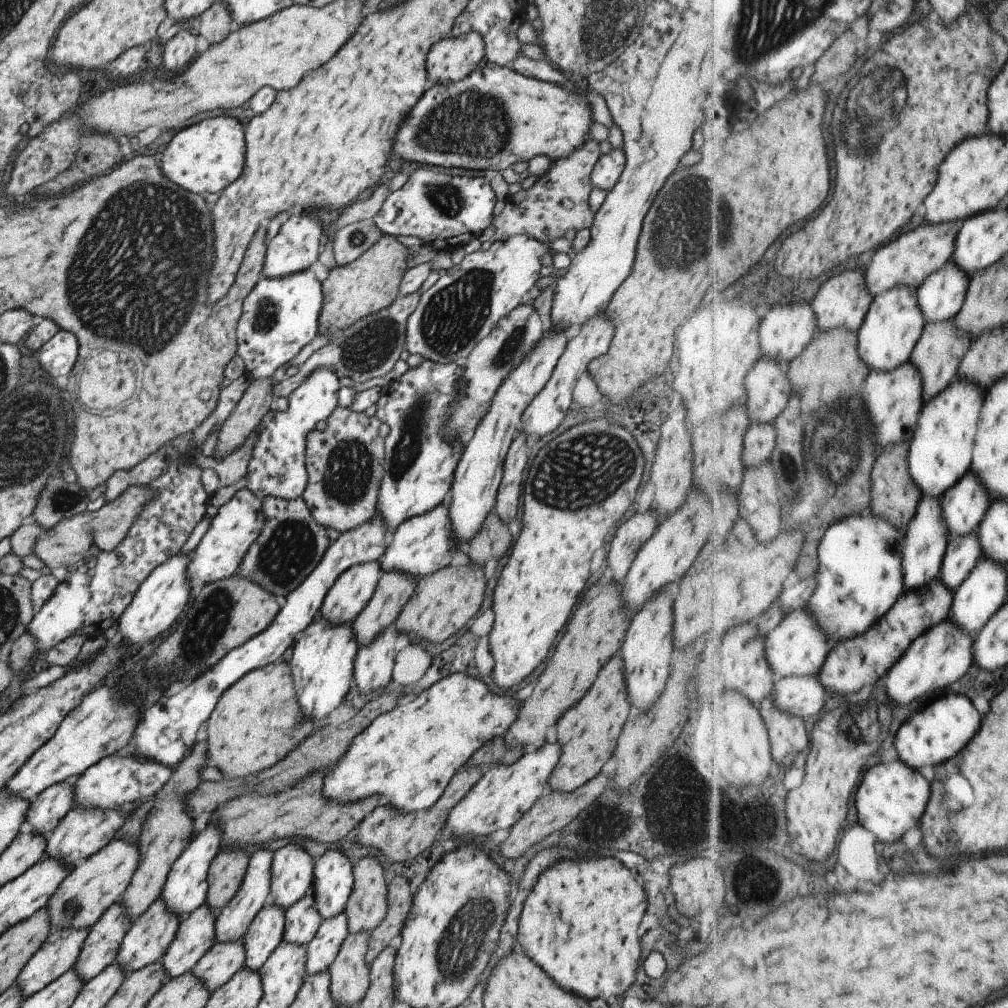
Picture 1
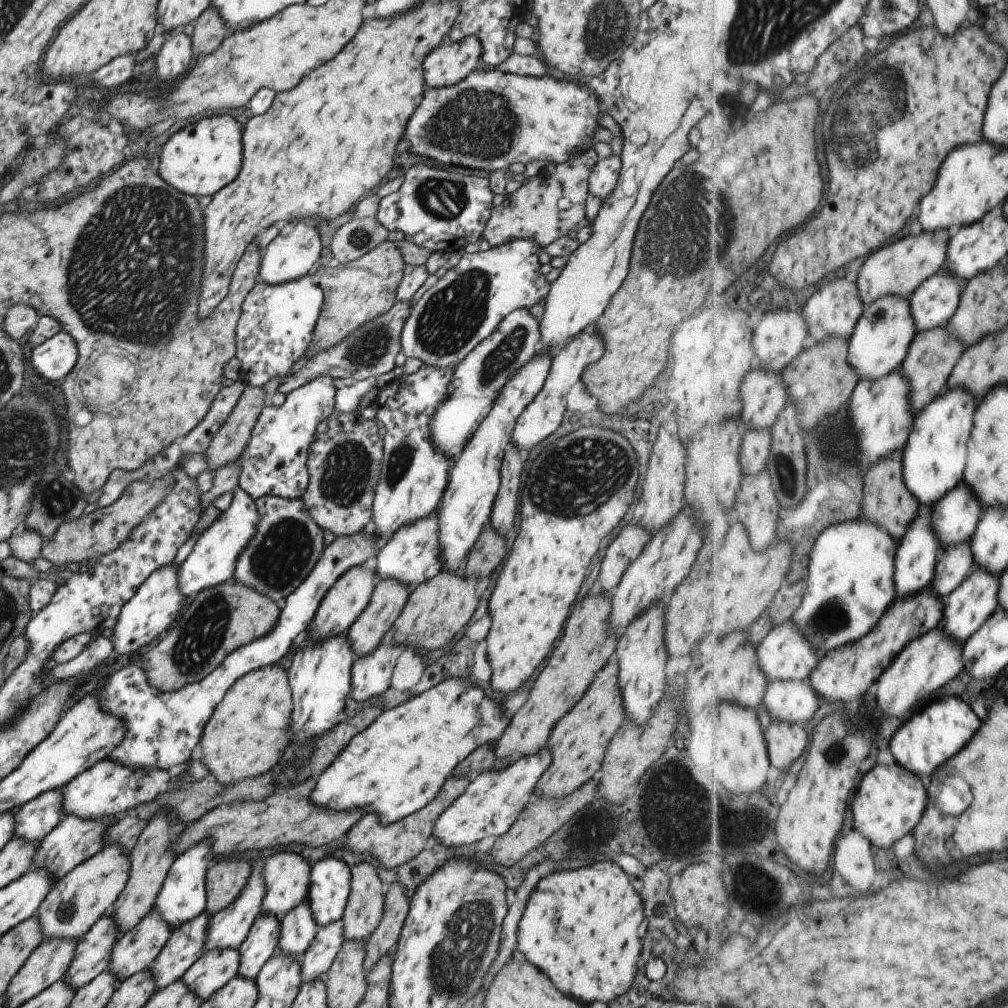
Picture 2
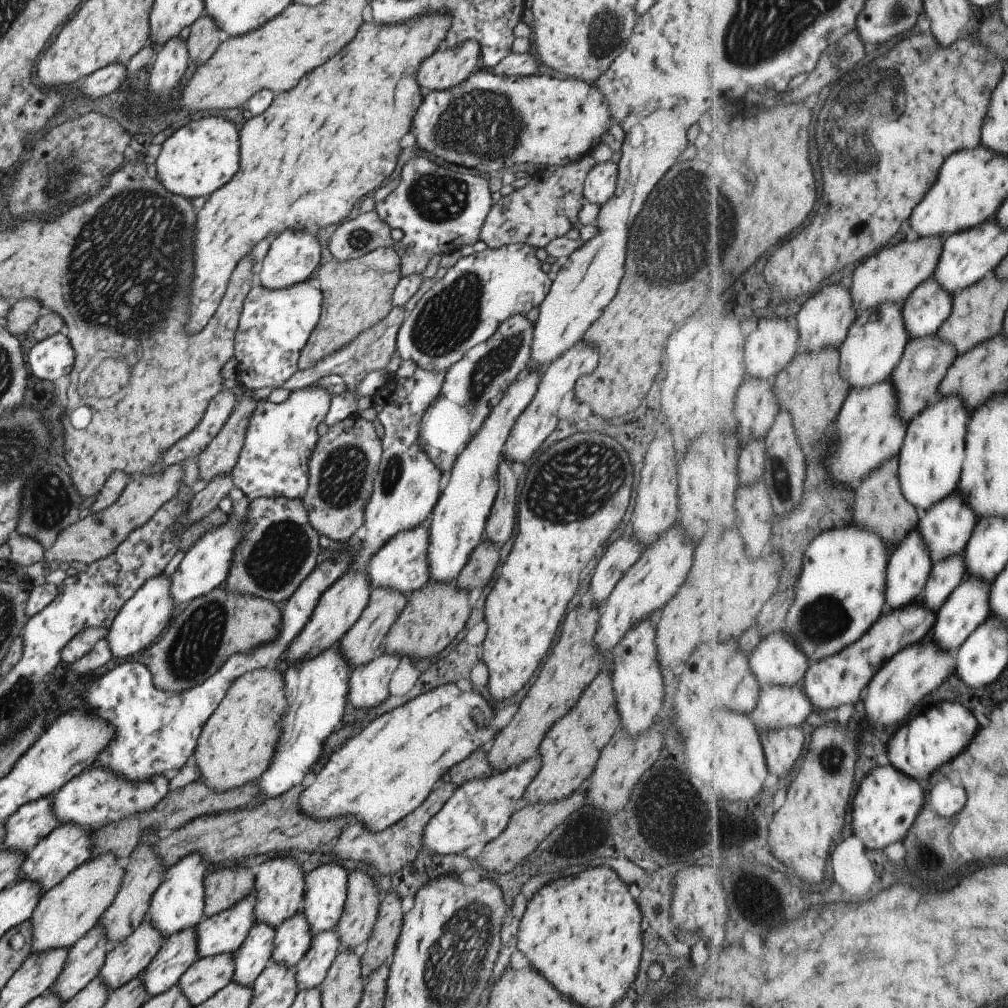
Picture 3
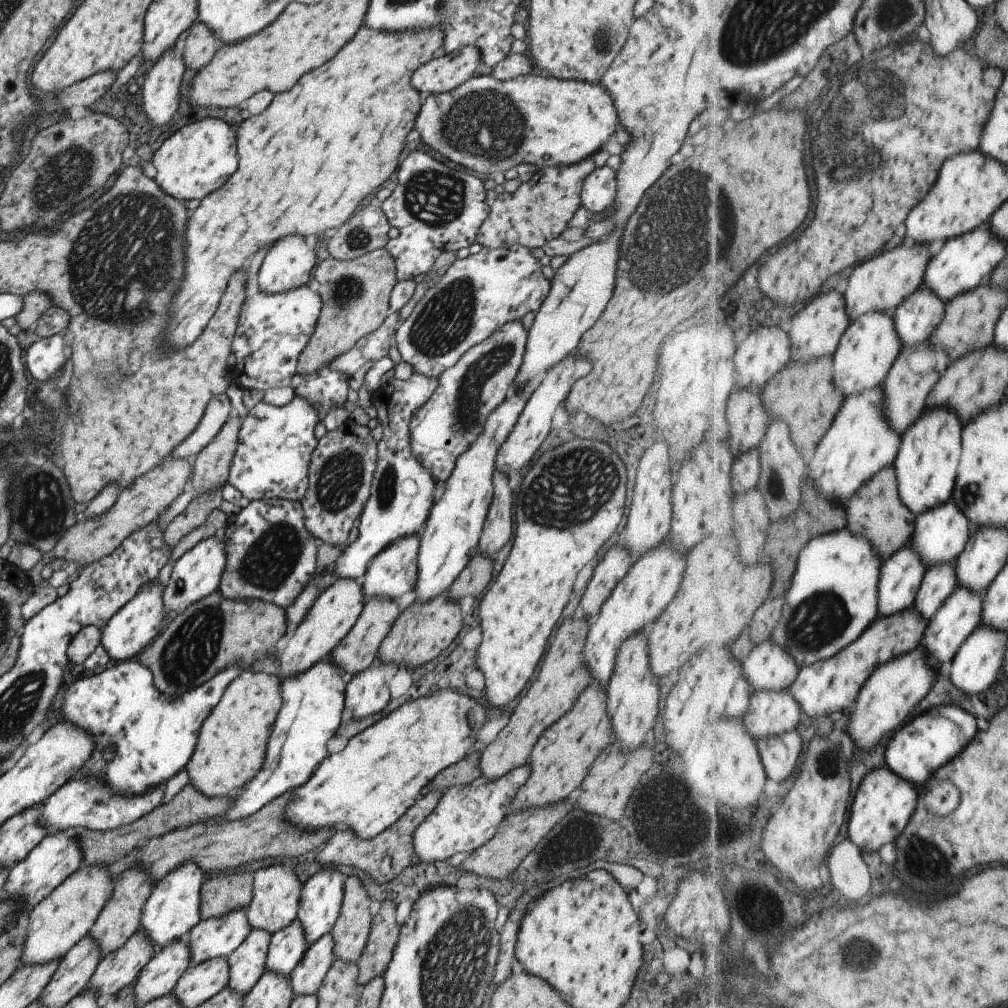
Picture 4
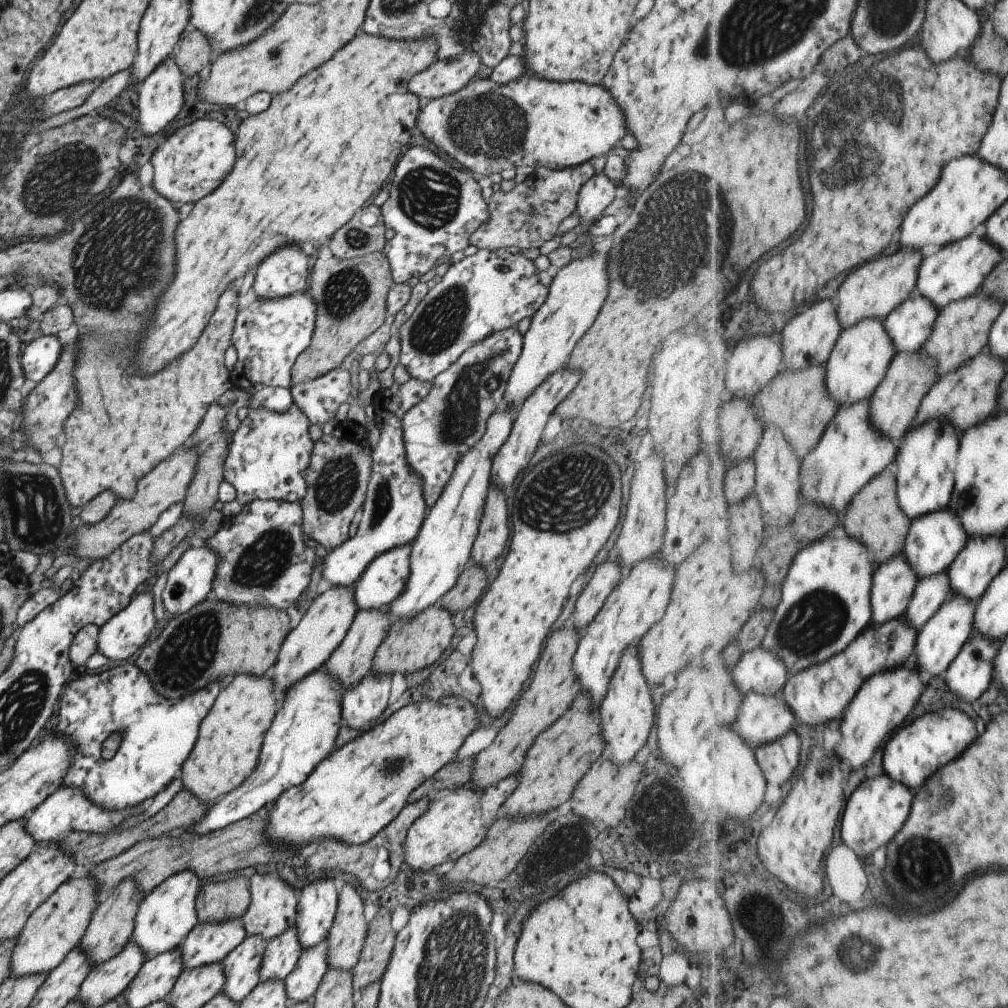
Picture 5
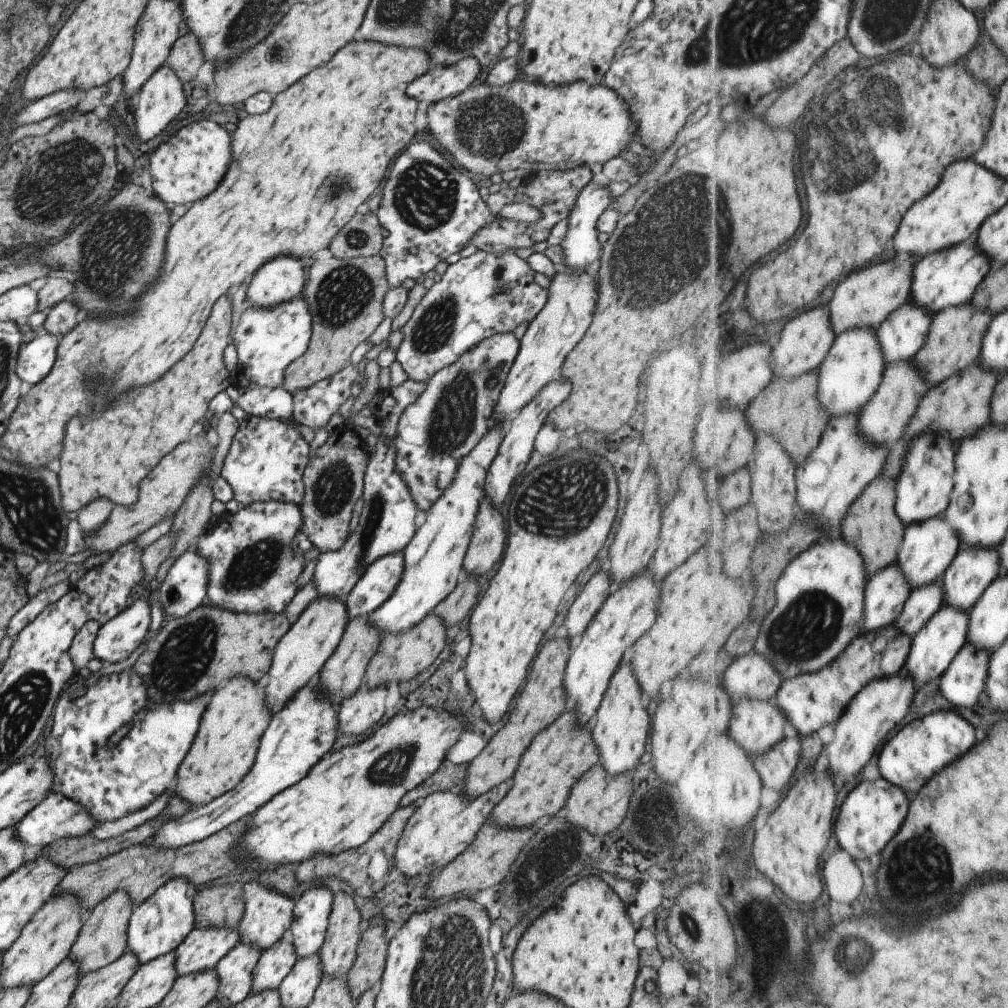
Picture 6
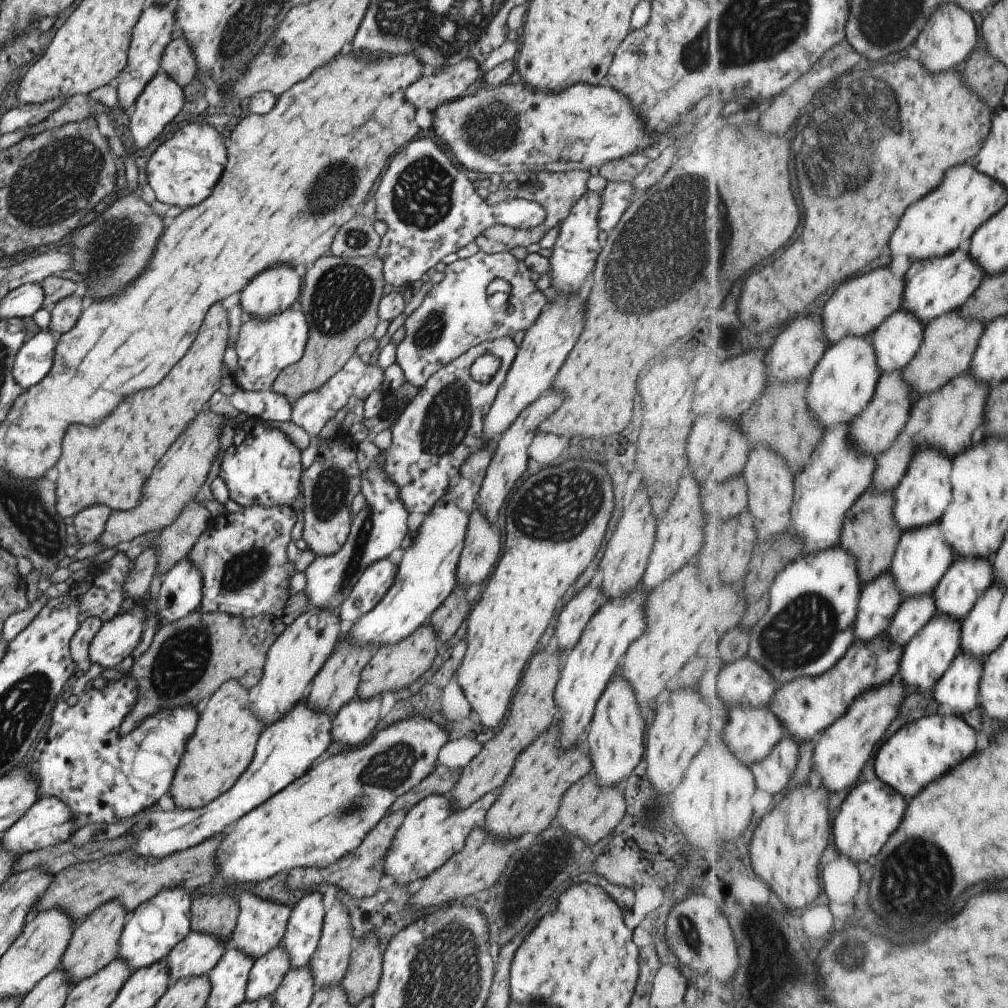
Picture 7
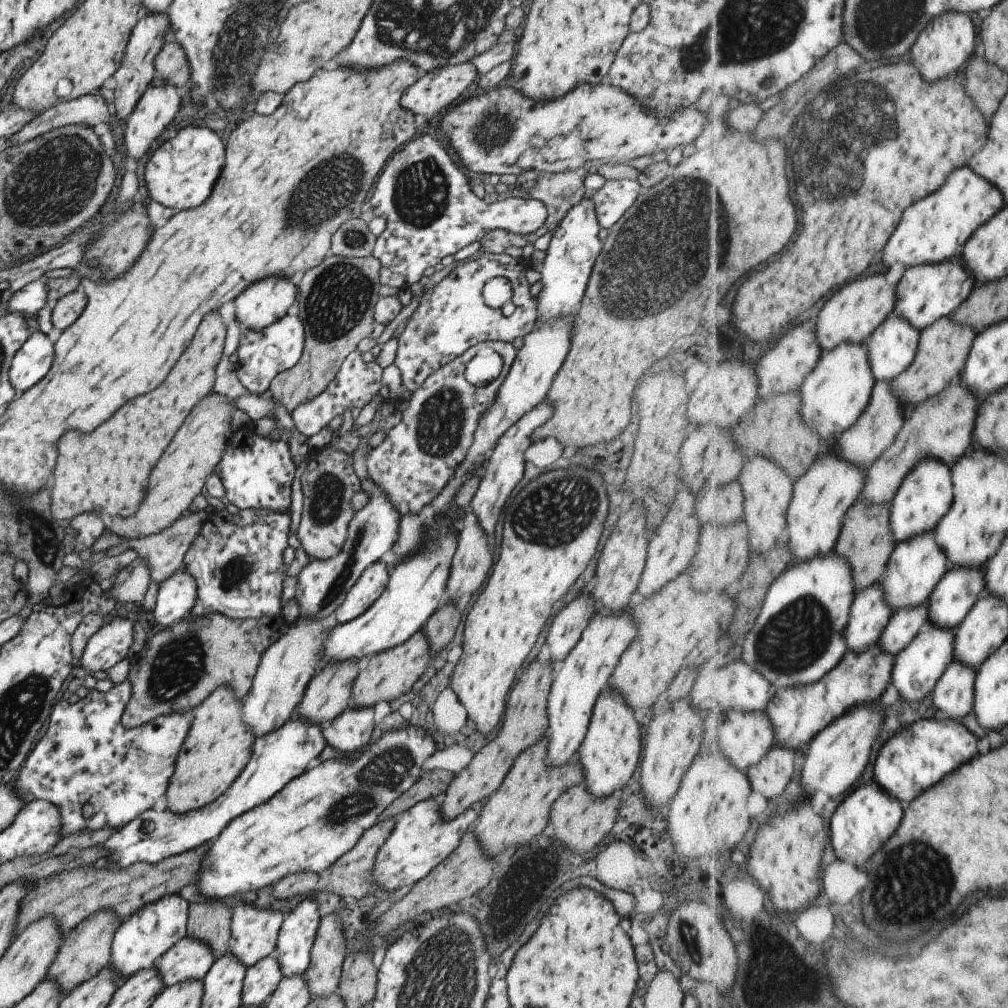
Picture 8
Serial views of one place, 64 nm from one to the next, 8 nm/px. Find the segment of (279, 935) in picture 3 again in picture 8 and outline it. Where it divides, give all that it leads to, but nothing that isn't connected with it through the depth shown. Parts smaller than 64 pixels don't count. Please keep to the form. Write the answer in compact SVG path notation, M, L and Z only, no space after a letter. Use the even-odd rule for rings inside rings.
M267 955L246 968L241 989L241 1005L263 1004L275 990L282 974L274 955Z

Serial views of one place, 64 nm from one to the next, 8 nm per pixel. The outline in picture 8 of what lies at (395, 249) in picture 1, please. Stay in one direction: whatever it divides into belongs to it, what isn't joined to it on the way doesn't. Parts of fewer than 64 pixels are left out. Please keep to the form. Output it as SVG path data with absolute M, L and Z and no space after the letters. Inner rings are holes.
M331 255L323 258L315 268L309 268L296 285L297 316L303 323L304 345L298 361L287 370L276 374L268 386L267 393L274 401L281 403L288 412L298 404L312 399L325 390L327 383L335 376L345 357L356 349L357 342L367 338L374 327L374 306L379 296L380 262L373 256L342 257Z

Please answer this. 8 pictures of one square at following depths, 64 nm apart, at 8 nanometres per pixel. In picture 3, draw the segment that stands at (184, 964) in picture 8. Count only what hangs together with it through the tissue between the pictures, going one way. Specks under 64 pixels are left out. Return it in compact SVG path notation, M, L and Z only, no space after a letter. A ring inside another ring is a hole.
M251 889L232 907L203 918L196 928L196 953L208 957L219 953L234 953L245 940L254 923L256 890Z

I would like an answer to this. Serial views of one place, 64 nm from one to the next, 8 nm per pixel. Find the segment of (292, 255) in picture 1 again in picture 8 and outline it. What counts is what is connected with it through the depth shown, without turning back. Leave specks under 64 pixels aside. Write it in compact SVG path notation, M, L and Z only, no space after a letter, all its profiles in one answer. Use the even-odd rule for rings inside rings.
M283 276L269 277L250 284L235 298L234 317L242 330L261 330L287 312L296 300L296 286Z

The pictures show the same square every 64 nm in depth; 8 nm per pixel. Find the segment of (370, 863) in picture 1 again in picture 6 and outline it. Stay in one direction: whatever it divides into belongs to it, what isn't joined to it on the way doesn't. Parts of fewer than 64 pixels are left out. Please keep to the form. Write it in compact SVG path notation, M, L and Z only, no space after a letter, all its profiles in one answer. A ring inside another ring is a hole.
M345 891L334 892L324 941L317 952L318 959L321 959L322 964L322 978L327 975L343 977L348 968L351 968L356 959L356 948L361 934L359 930L360 926L358 925L359 921L360 910L355 907L353 896L347 894Z

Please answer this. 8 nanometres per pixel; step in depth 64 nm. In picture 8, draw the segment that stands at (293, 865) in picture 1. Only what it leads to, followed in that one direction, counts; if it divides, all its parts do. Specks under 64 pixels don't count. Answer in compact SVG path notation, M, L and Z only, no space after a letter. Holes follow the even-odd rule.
M243 901L230 905L232 908L230 937L228 940L230 954L235 955L237 960L240 960L246 968L267 955L273 955L277 935L284 919L283 914L277 910L256 908Z

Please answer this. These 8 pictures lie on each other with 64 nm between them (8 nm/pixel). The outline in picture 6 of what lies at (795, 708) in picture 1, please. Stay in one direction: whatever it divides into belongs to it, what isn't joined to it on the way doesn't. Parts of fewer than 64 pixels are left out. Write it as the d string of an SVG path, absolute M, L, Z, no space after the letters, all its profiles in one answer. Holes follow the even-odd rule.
M775 698L768 701L743 699L735 702L730 726L726 730L751 758L755 758L757 755L764 755L765 751L780 743L791 732L789 726L790 720L780 709Z

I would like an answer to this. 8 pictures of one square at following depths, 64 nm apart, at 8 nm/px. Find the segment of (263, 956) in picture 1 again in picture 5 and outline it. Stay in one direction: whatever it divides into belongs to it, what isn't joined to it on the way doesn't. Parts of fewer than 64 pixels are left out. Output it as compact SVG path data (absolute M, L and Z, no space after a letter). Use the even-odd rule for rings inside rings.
M247 935L220 962L224 974L222 990L238 1003L258 983L260 962L266 942L259 935Z

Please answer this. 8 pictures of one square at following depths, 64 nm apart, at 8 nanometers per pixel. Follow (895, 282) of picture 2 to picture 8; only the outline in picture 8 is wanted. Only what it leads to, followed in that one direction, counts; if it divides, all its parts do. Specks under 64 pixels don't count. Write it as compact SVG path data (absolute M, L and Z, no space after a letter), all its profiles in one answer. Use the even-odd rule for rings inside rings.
M875 273L873 276L857 280L857 284L849 284L849 288L841 288L821 310L816 332L823 352L832 351L841 343L864 344L870 336L893 314L898 295L898 284L891 284L885 274Z

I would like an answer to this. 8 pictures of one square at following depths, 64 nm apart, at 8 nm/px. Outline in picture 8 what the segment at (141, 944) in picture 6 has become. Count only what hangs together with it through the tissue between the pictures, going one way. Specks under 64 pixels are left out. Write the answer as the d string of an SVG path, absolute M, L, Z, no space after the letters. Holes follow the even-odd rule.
M178 893L161 896L160 899L138 908L116 928L111 941L110 962L107 964L114 975L127 978L134 972L155 966L163 953L186 936L188 904Z

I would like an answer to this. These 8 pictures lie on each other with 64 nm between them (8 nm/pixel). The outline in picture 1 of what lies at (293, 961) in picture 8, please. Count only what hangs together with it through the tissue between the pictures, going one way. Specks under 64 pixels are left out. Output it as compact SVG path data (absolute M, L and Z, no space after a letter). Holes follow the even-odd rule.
M326 850L313 864L314 905L322 920L331 918L344 910L353 884L353 863L338 850Z

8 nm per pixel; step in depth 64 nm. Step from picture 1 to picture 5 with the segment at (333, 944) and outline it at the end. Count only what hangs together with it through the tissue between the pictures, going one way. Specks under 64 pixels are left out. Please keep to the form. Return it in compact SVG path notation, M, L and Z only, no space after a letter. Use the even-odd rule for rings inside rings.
M326 938L303 950L293 970L282 980L288 1003L311 1001L328 969Z

